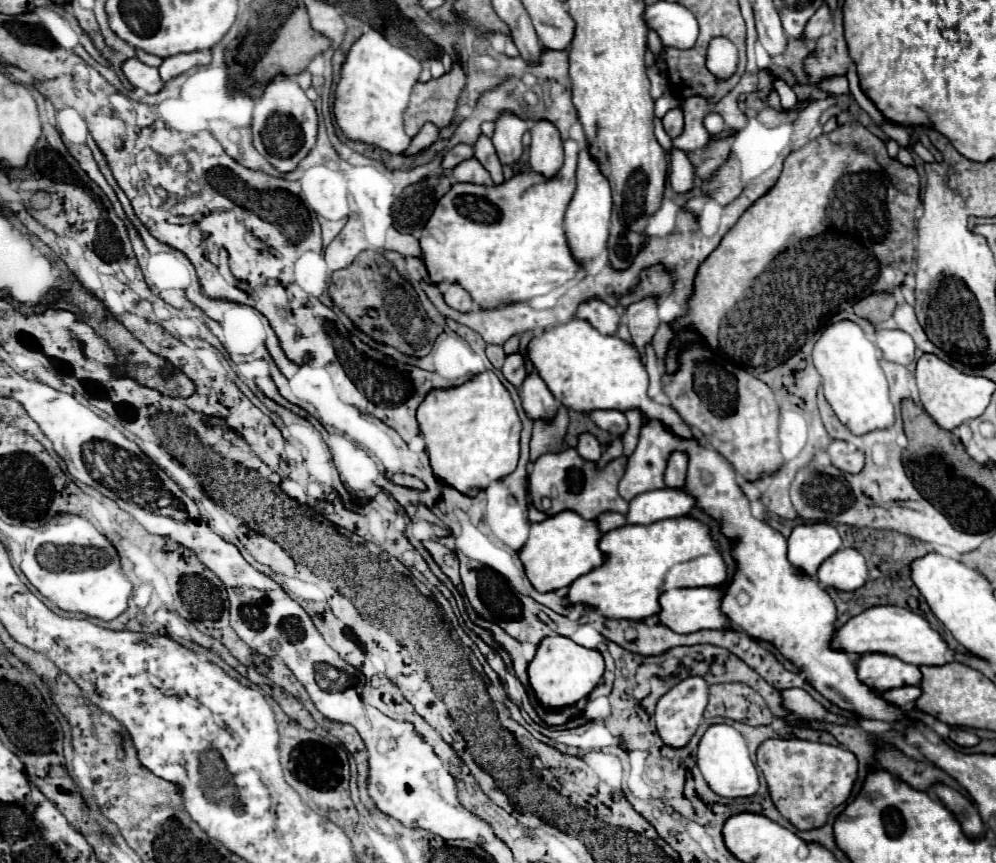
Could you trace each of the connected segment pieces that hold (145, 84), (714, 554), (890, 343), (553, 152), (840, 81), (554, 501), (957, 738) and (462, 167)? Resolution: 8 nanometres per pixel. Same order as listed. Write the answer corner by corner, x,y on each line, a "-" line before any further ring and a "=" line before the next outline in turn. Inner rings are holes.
137,57
133,59
127,59
123,65
121,65
125,77
129,79
129,83
133,87
141,87
145,89
147,93
157,93
161,91
163,87
163,81
159,77
159,71
155,67
149,67
149,65
143,65
=
677,517
651,525
623,525
607,531
599,539
599,549
607,557
603,565
595,567
587,575
581,575
569,585
565,605
585,605
601,611
607,619
641,621
659,613
659,595
675,587
715,587
727,579
727,565
717,551
717,543
711,539
709,527
697,519
=
877,329
875,331
875,343
877,343
881,357
885,361
909,365
915,359
915,343
913,343
911,335
907,335
903,331
=
535,121
531,133
531,151
529,151
531,169
545,179
557,175
559,167
563,165
563,141
559,131
549,121
=
837,75
837,77
831,77
831,79
821,79
817,83
817,89
821,91
827,91
827,93
835,93
835,95
841,95
841,93
847,93
847,79
843,75
=
567,449
561,453
547,453
547,455
541,455
531,465
529,495
531,495
533,505
539,511
543,511
541,499
549,497
551,499
549,515
557,515
565,509
575,511
577,515
581,515
587,521
597,519
597,515
603,511
617,511
617,513
625,515
629,511
629,503
625,499
621,499
621,495
617,493
617,485
625,473
625,467
627,467
627,457
619,457
619,459
611,461
605,469
597,471
595,463
581,459
575,449
=
953,731
949,735
949,739
961,747
973,747
979,743
979,737
975,733
967,733
967,731
=
475,157
459,163
451,171
451,177
455,177
459,183
477,183
477,185
485,185
485,187
493,185
491,175
487,173
487,169

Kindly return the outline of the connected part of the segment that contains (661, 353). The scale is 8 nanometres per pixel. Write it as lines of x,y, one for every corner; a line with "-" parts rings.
663,323
663,325
657,329
655,337
653,337
653,347
655,347
657,357
659,357
661,363
665,361
665,351
667,351
667,347
669,347
669,343
671,343
673,339
675,339
675,335
673,335
673,331
671,331
671,325
669,325
669,323

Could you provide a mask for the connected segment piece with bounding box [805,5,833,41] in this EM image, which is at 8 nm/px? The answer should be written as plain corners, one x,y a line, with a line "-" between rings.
821,5
819,11
809,19
809,23
807,23
807,27
805,27
805,39
809,39
809,41
817,41
817,39
823,35
825,25
831,23
831,21
833,21
833,13
831,13
831,9
829,9
827,5

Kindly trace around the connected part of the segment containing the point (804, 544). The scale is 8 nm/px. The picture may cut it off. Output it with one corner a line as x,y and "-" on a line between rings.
829,523
797,525
787,539
787,559
805,575
815,577
819,565
841,549
841,537

